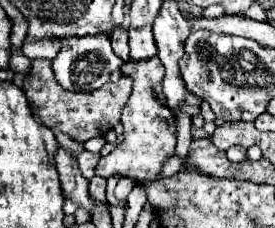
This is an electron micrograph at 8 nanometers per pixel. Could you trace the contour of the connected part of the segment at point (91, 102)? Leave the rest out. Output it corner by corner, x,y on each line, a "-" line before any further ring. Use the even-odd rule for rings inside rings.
33,59
31,71
23,81
23,91
27,95
31,109
39,117
39,121
49,129
67,133
71,139
79,143
85,143
87,139
93,139
93,137
103,137
111,129
115,129
121,117
121,109
131,95
131,87
133,87
131,77
121,75
117,83
109,81
94,91
69,91
57,83
51,63
53,59

